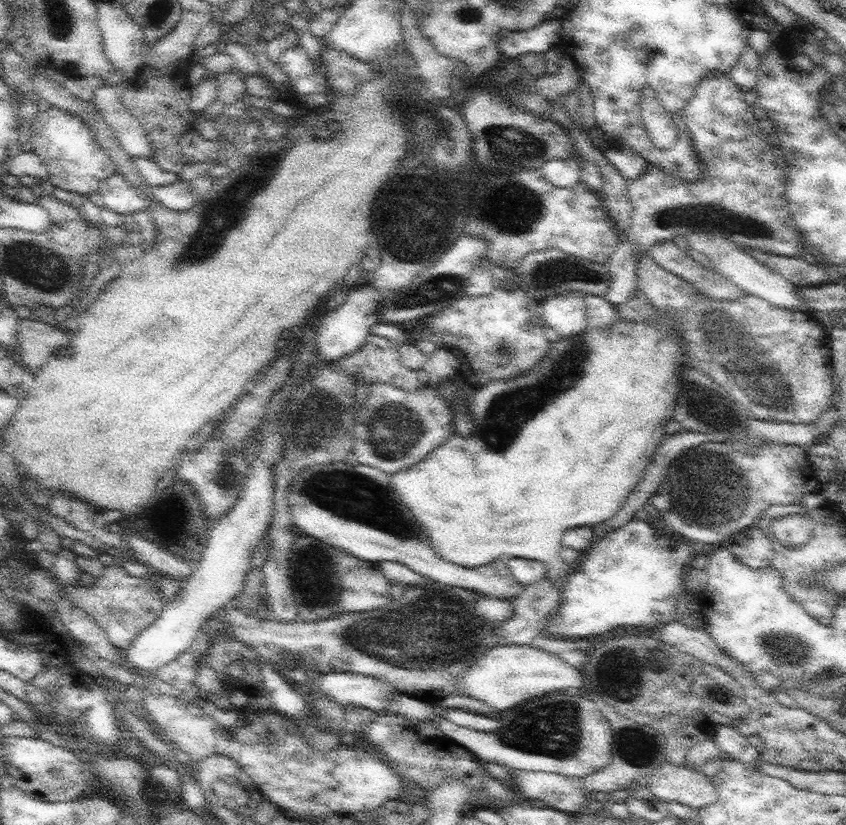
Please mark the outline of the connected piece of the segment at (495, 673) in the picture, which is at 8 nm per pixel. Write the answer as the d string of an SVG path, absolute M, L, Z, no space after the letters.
M512 644L512 646L496 646L486 652L470 669L458 675L458 684L464 696L484 701L489 707L512 710L514 706L548 694L552 690L566 690L572 686L582 686L582 672L570 666L560 656L554 656L542 648L534 648L531 644Z

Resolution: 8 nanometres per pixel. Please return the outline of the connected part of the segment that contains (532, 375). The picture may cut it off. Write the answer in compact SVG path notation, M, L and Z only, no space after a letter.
M658 312L658 317L660 317L660 322L658 322L658 324L654 324L654 322L632 322L630 320L625 320L622 318L622 316L618 316L618 320L616 320L616 322L614 322L610 328L592 328L592 326L589 326L586 328L586 332L582 332L581 335L570 336L570 338L562 336L560 340L552 342L552 348L550 348L548 356L542 358L542 362L540 362L538 366L534 366L532 370L528 370L528 372L524 372L524 374L518 374L516 378L510 378L510 380L492 380L492 382L488 382L486 386L476 389L475 394L468 402L468 406L470 406L474 420L474 429L469 436L464 437L454 434L445 443L440 445L439 448L436 448L433 452L430 452L430 455L426 456L426 460L422 460L421 462L414 464L414 467L410 467L405 471L394 473L394 476L391 475L392 487L400 496L402 502L404 502L404 504L410 508L410 512L414 514L414 518L418 520L418 524L422 524L422 527L426 528L426 532L428 532L428 536L430 536L430 542L432 542L432 546L434 546L433 550L436 552L437 556L440 556L443 560L450 560L452 564L458 564L465 568L479 568L480 566L493 563L493 561L497 559L518 557L522 559L538 560L543 564L546 564L547 569L550 569L550 578L554 578L554 580L550 579L550 581L558 581L560 577L566 575L566 573L571 569L571 565L565 563L562 556L560 556L560 551L562 548L564 548L562 538L564 538L566 532L572 528L578 528L581 526L593 527L595 524L605 523L606 520L610 520L610 518L616 516L618 511L628 501L628 498L634 491L634 488L637 488L638 484L642 481L645 470L649 467L650 460L653 460L654 452L657 452L660 444L662 444L662 442L667 438L667 424L673 417L674 407L676 407L676 403L678 402L678 391L680 390L681 386L680 375L682 375L682 367L686 367L688 364L686 364L684 340L682 340L682 336L678 334L678 328L676 328L676 324L674 324L672 316L664 316L664 314L660 314L660 312Z

